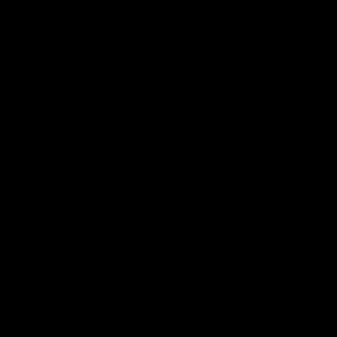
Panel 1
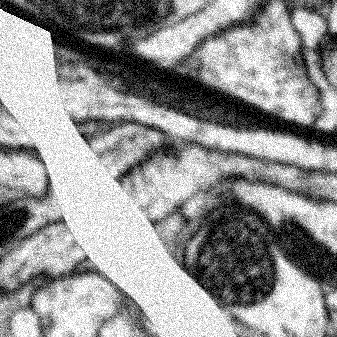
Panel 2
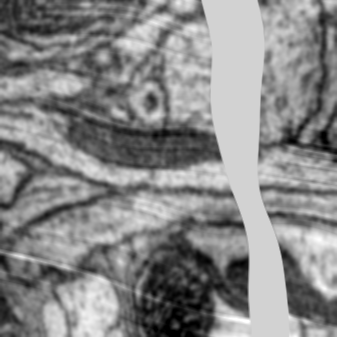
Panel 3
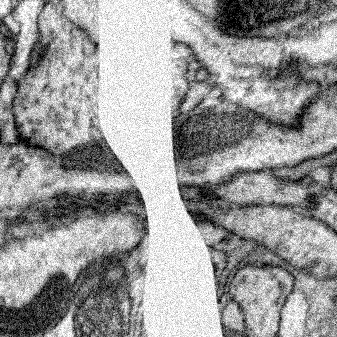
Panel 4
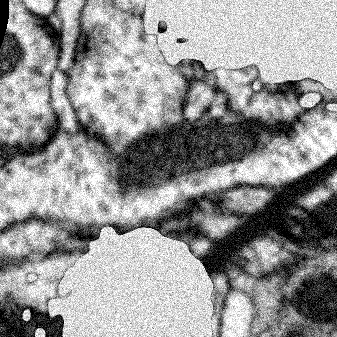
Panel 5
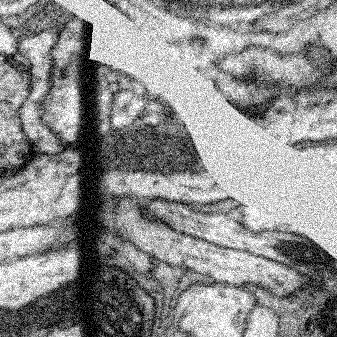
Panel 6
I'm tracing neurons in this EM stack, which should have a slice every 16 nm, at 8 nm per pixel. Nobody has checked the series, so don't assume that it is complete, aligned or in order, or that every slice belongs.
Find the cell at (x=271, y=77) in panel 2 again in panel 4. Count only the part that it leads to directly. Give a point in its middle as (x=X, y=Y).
(x=65, y=95)

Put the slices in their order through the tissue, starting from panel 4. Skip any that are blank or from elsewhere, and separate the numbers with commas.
4, 5, 6, 2, 3

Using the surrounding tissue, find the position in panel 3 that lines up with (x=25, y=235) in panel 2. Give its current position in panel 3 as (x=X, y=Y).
(x=8, y=240)

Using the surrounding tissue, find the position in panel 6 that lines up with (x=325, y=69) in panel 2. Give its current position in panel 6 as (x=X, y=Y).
(x=27, y=84)

